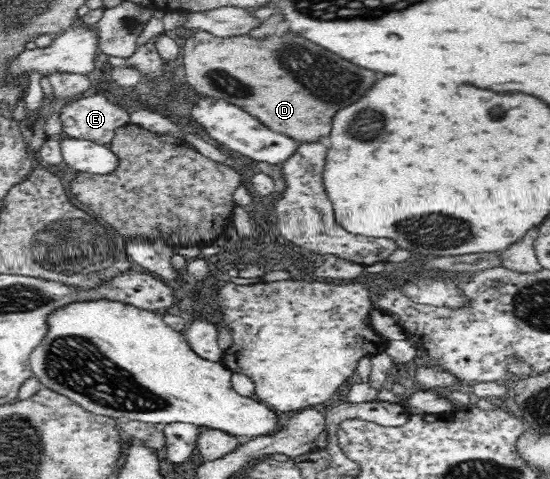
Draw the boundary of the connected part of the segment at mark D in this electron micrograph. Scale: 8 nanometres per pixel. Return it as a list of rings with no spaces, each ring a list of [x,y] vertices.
[[[195,31],[184,41],[180,54],[184,62],[185,79],[196,95],[236,105],[268,129],[280,131],[301,143],[314,143],[318,137],[328,135],[332,115],[340,107],[348,107],[348,103],[352,105],[356,99],[360,99],[360,95],[376,81],[374,71],[362,69],[294,31],[281,37],[273,34],[262,39],[246,35],[218,37],[208,31]]]

